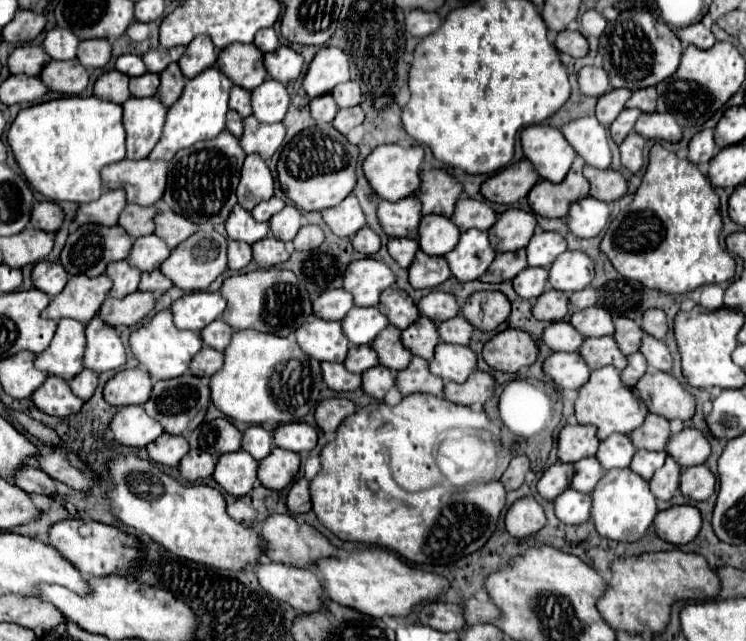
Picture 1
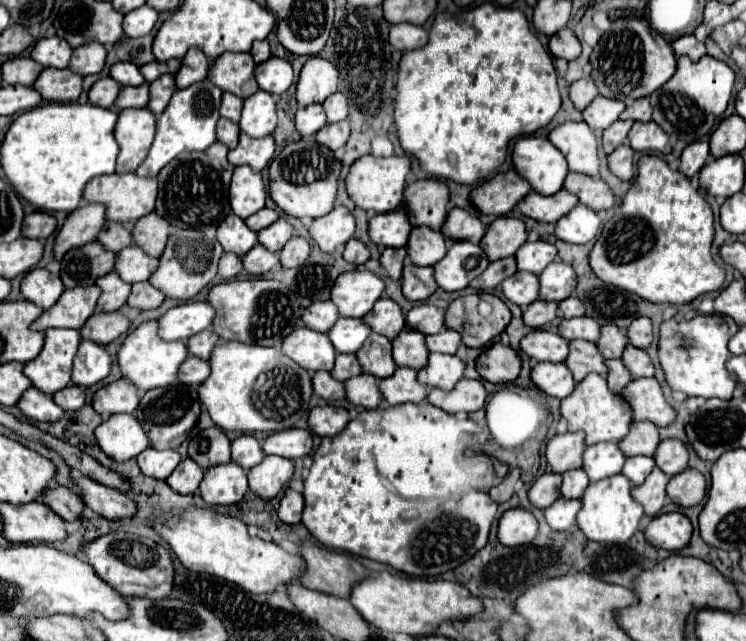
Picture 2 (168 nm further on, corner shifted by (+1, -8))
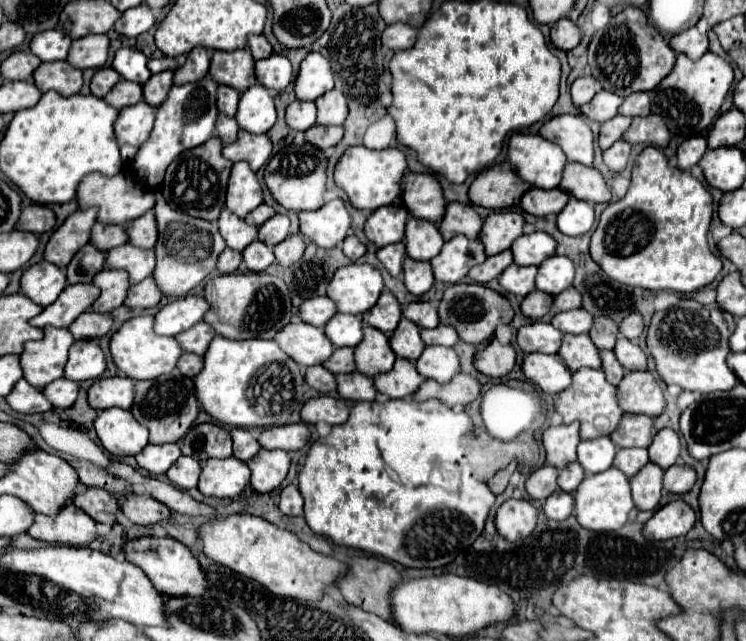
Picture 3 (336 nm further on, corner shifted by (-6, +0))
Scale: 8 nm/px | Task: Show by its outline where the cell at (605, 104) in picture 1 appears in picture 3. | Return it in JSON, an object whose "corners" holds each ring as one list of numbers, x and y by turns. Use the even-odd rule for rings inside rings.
{"corners":[[601,89,601,91,597,91,597,95,589,103,585,103,581,107,581,113,587,115,587,119,605,123,617,115,617,109,621,107,621,103,623,103,623,97]]}

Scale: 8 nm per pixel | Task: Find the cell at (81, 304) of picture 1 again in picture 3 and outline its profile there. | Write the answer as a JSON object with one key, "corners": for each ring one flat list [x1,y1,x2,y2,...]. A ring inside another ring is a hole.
{"corners":[[93,283,67,285,57,301,45,307,37,317,33,317,31,323,35,327,69,327,81,313,85,313,95,303,99,293,101,291]]}

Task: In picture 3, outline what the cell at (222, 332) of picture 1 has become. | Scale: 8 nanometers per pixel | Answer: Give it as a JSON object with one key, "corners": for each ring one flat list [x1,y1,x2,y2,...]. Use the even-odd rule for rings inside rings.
{"corners":[[205,321,197,323,193,329,183,331,181,335,177,335,177,341,181,343,181,347,189,353,197,353,197,355,205,355,205,351,209,349,211,339,215,337,215,329,211,325,207,325]]}

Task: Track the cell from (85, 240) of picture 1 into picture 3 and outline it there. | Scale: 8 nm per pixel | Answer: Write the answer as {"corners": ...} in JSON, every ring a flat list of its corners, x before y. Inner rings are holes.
{"corners":[[87,243,77,251,67,265,67,281,69,283,89,283,93,277,105,269,105,251,99,251,93,247,93,243]]}

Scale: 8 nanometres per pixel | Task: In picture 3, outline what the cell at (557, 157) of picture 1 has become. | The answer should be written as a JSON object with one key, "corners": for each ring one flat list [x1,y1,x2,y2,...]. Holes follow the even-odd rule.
{"corners":[[513,133,509,139,509,163,531,185,555,189,561,183,567,157,557,143,541,135]]}

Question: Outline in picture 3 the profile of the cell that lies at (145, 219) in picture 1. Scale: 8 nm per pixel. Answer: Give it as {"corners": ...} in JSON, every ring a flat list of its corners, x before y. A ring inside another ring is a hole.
{"corners":[[95,223,91,231,91,243,99,247,101,251,109,251,113,247,119,247,129,241,129,235,125,227,121,225,107,225,107,223]]}

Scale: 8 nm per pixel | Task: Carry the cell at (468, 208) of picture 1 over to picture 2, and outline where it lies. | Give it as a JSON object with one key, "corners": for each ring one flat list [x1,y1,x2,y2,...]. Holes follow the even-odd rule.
{"corners":[[452,207,448,211,446,223,442,225,442,235,446,239,454,239,454,241,472,241,472,243,480,243,482,235,484,235,484,225,480,223,480,219,476,215,470,215,464,209]]}

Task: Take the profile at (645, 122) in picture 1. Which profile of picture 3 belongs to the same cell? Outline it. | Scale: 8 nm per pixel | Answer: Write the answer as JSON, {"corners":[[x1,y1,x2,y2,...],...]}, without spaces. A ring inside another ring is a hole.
{"corners":[[647,115,647,117,635,117,631,127,623,135,625,141,631,145,635,143,651,143,657,147,669,145,669,129,665,127,665,121,659,115]]}

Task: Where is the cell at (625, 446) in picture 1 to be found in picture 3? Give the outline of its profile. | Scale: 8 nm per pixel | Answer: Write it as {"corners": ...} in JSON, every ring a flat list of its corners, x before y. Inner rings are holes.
{"corners":[[597,437,589,441,581,441,577,447,579,463,585,469,585,475,595,475,607,471,613,465,619,447,611,441,611,437]]}

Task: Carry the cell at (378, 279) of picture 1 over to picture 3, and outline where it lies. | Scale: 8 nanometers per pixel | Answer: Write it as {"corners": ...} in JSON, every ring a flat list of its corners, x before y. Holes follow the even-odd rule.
{"corners":[[351,263,335,271,327,295,337,303,341,313,359,315,369,311,383,291,381,273,367,263]]}

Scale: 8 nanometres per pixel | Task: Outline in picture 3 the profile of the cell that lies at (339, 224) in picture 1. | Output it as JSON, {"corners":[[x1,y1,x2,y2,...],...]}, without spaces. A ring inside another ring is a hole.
{"corners":[[333,199,317,211,299,213,301,233,323,249,331,249,341,243,351,229,351,215,343,199]]}

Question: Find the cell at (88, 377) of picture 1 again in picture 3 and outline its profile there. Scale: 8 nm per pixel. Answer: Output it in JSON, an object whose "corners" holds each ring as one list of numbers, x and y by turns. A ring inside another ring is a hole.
{"corners":[[57,379,49,383,49,387,45,387,43,393,49,395,49,401,53,403,53,407,71,407,77,401,79,385,69,379]]}

